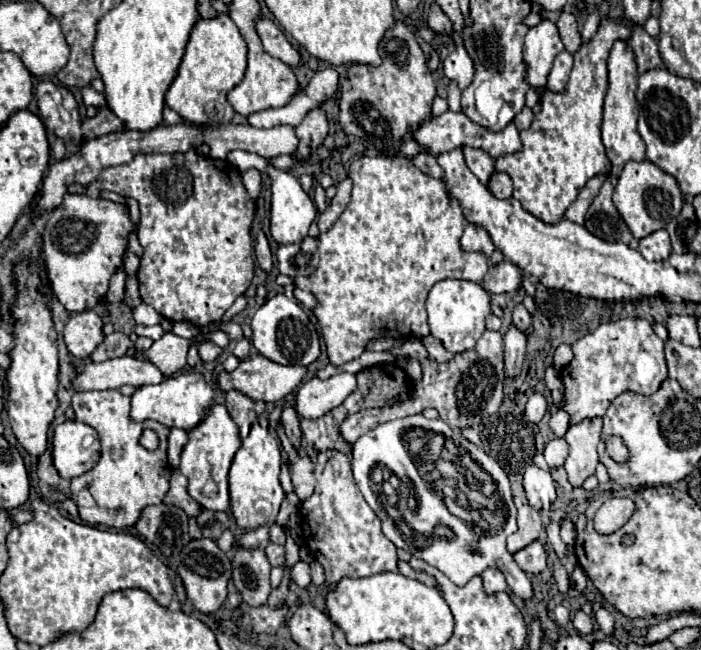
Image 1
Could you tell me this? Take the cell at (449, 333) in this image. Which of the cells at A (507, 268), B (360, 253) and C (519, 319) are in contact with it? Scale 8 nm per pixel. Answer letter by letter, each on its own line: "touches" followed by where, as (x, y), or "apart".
A: touches (486, 288)
B: touches (426, 309)
C: apart

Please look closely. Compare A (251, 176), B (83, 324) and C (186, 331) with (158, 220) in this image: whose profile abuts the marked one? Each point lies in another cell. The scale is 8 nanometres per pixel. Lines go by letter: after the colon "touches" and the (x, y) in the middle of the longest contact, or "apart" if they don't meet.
A: touches (245, 188)
B: apart
C: touches (188, 322)

